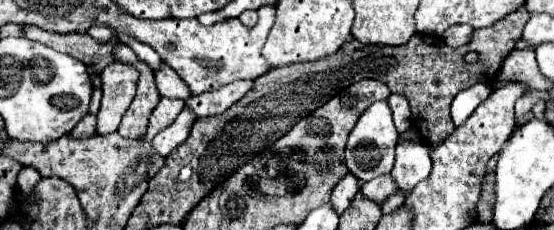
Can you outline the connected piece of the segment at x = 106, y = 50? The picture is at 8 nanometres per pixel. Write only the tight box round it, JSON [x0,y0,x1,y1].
[21,25,119,87]

